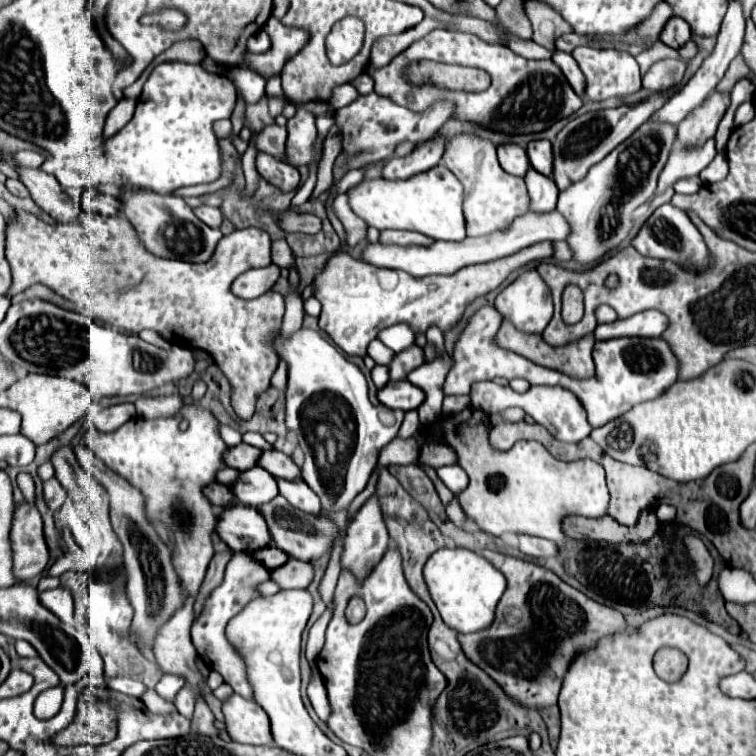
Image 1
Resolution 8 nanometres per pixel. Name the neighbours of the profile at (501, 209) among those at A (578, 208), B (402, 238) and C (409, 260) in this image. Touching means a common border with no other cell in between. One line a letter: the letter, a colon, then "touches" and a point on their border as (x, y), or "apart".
A: apart
B: apart
C: touches (499, 229)

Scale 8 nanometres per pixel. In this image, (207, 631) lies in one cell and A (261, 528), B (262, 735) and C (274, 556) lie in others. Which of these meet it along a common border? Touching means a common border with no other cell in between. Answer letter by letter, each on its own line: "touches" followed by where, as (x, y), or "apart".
A: touches (243, 551)
B: touches (243, 697)
C: touches (260, 562)

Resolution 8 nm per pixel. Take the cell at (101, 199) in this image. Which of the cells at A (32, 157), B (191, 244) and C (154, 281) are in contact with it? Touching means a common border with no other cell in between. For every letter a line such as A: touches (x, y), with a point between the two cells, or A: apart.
A: apart
B: touches (120, 206)
C: touches (100, 213)

